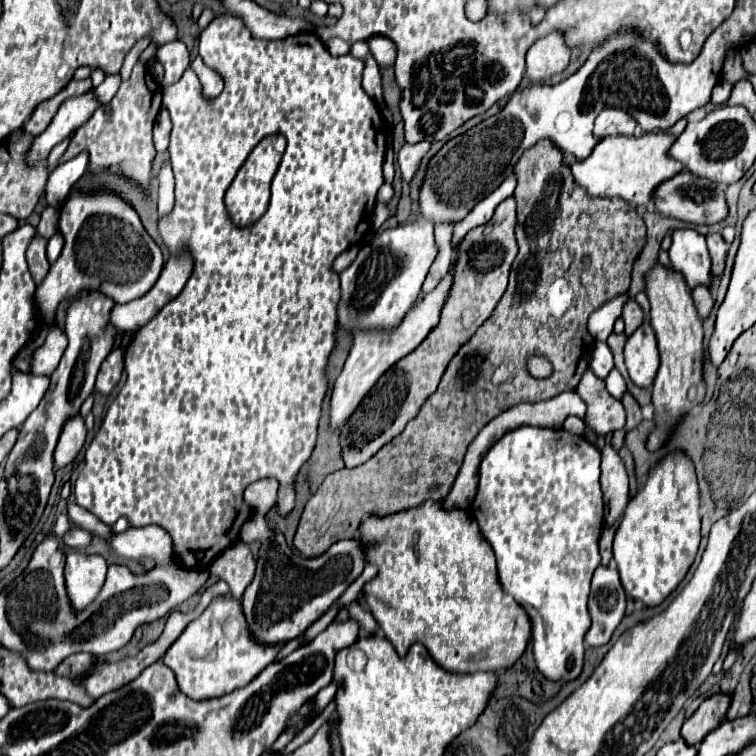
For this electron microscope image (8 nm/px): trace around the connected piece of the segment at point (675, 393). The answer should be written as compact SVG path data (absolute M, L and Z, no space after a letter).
M655 263L645 273L645 293L651 303L651 327L657 335L657 345L661 353L661 365L653 383L653 407L657 429L649 435L647 449L657 449L665 443L669 429L679 421L679 417L701 403L705 395L705 385L701 377L703 365L703 327L697 309L691 299L691 291L683 281L683 275L673 267Z

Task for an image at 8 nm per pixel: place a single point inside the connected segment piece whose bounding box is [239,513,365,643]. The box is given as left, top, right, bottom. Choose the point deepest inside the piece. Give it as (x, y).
(291, 591)

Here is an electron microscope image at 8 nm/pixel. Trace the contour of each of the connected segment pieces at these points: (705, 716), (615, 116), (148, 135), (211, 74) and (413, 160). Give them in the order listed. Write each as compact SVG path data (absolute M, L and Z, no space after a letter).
M707 699L707 705L703 701L699 705L699 709L683 723L681 735L689 745L699 745L709 731L719 727L719 713L711 713L707 709L713 709L713 707L709 707L709 699Z
M603 109L595 119L593 135L597 139L609 137L609 135L633 135L635 133L635 119L619 109Z
M137 63L133 67L131 77L121 83L119 91L111 99L111 117L105 115L105 109L95 111L95 115L75 131L61 161L67 161L81 151L89 151L91 171L111 167L113 171L123 171L137 183L147 185L151 177L151 161L157 153L153 145L153 123L159 109L161 109L161 87L151 77L147 67Z
M199 55L193 59L191 67L193 67L193 71L199 75L199 81L201 81L201 85L203 85L203 93L205 93L207 97L215 97L215 95L219 95L219 93L223 91L225 81L223 81L221 73L215 71L215 69L211 69L209 65L205 65Z
M421 141L421 143L415 143L415 145L405 143L405 145L401 147L397 159L407 159L407 175L409 175L409 179L413 177L413 173L415 173L415 169L417 169L419 161L421 161L421 157L427 153L427 149L429 149L429 141Z

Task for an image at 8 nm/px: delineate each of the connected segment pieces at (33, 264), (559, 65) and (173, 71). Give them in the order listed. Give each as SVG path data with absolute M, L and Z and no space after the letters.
M35 235L35 239L31 241L31 247L27 249L27 263L29 263L29 271L33 275L33 281L39 285L43 283L43 279L47 277L47 269L51 267L45 255L45 245L47 239Z
M551 33L531 45L527 51L527 71L525 75L531 83L541 83L543 79L551 79L561 73L569 65L569 47L563 41L561 33Z
M175 39L171 43L165 43L165 45L157 47L155 59L165 69L165 75L163 75L163 81L161 81L163 87L177 83L181 79L181 75L185 73L185 69L189 67L189 63L191 63L189 51L187 51L187 47L181 39Z

